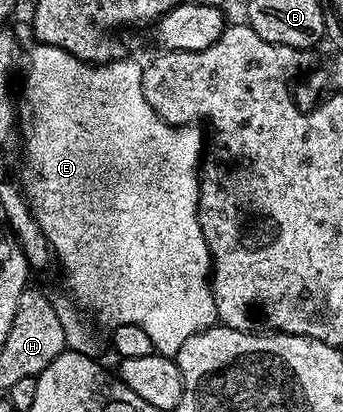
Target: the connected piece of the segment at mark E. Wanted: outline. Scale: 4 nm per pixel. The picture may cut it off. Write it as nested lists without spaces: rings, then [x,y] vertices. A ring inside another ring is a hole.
[[[86,64],[82,68],[28,68],[25,75],[25,108],[29,111],[29,125],[25,132],[25,169],[21,172],[20,187],[34,219],[41,227],[48,247],[57,255],[65,280],[73,291],[73,296],[85,308],[98,312],[105,320],[113,320],[114,325],[130,324],[151,338],[154,352],[163,356],[176,357],[179,346],[195,334],[214,327],[218,323],[217,307],[211,287],[211,261],[209,247],[203,238],[203,230],[197,217],[197,190],[199,187],[199,165],[203,159],[202,129],[192,124],[168,124],[143,98],[141,85],[142,65],[134,68],[112,68],[107,64]]]

